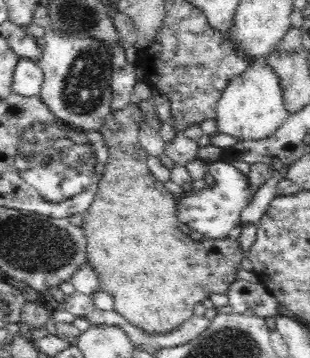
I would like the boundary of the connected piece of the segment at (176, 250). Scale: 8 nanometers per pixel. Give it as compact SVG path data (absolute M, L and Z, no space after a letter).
M136 103L127 104L124 108L120 110L111 110L110 114L104 119L104 124L100 127L99 132L102 134L103 140L109 151L109 158L107 164L102 166L105 170L102 179L99 182L99 190L97 191L97 196L92 202L90 208L86 210L83 214L83 229L86 233L87 238L87 258L92 269L96 272L97 278L99 280L99 290L103 290L110 294L113 298L113 310L118 314L121 314L129 324L133 324L138 328L141 328L144 332L148 334L166 334L174 328L178 328L180 324L184 324L188 318L192 318L195 314L192 313L194 306L198 302L204 300L205 298L210 298L211 294L226 294L231 282L238 279L237 272L241 269L242 260L245 258L245 253L240 247L240 239L226 237L222 239L209 239L203 237L200 241L193 240L189 235L185 234L178 226L180 226L180 221L178 221L178 201L176 196L169 192L162 181L158 180L147 166L147 153L142 148L139 142L139 133L142 120L142 110Z

